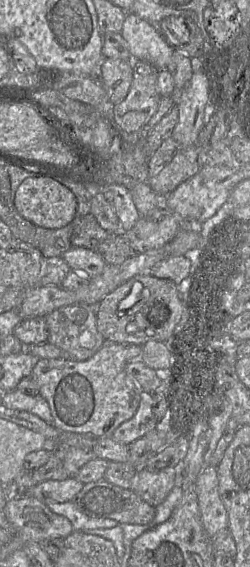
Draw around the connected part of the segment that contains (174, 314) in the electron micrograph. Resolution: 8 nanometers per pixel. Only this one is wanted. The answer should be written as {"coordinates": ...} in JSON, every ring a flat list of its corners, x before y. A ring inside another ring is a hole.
{"coordinates":[[141,274,120,285,96,306,96,325,105,342,109,343,140,346,149,341,169,343,178,331,183,311,184,301,178,285,168,279],[127,296,134,307,121,312,119,303]]}

